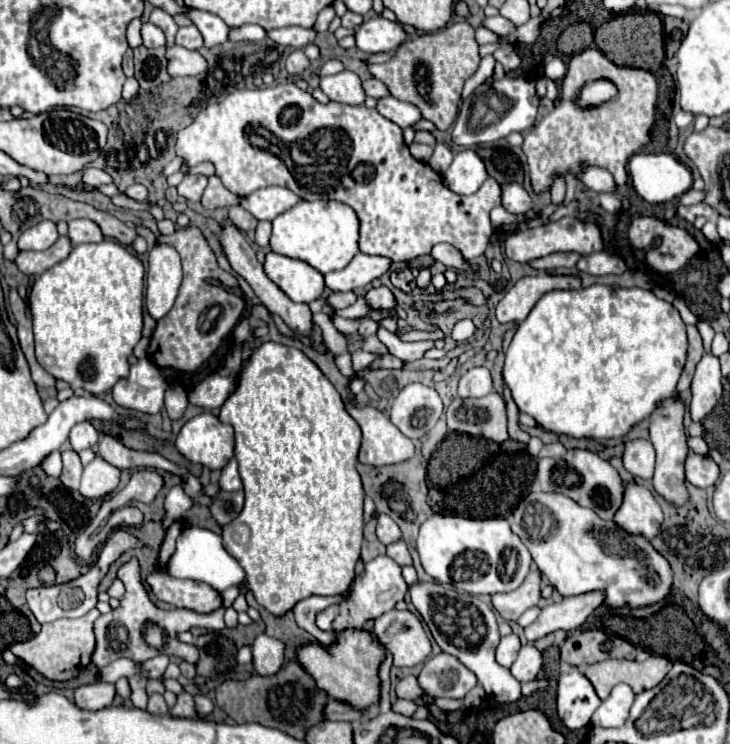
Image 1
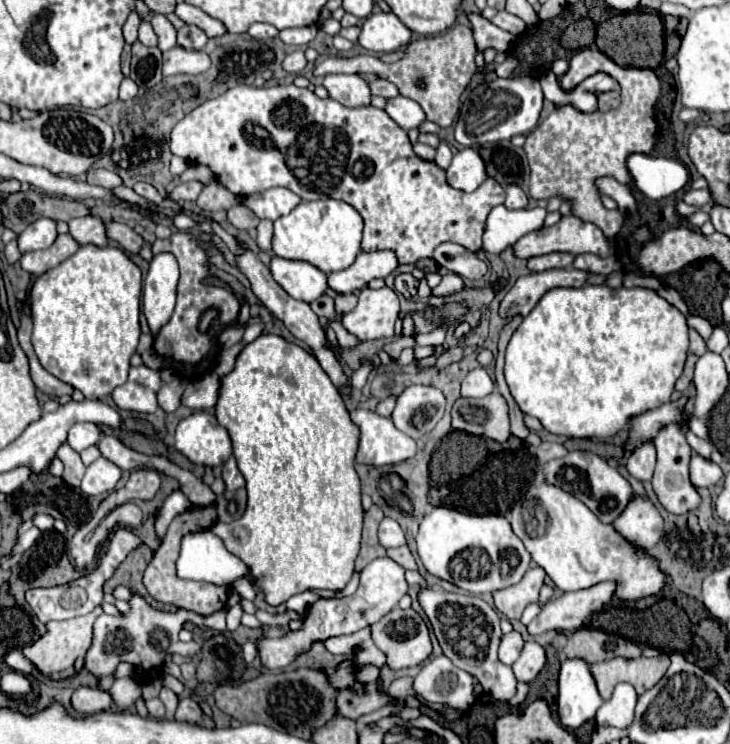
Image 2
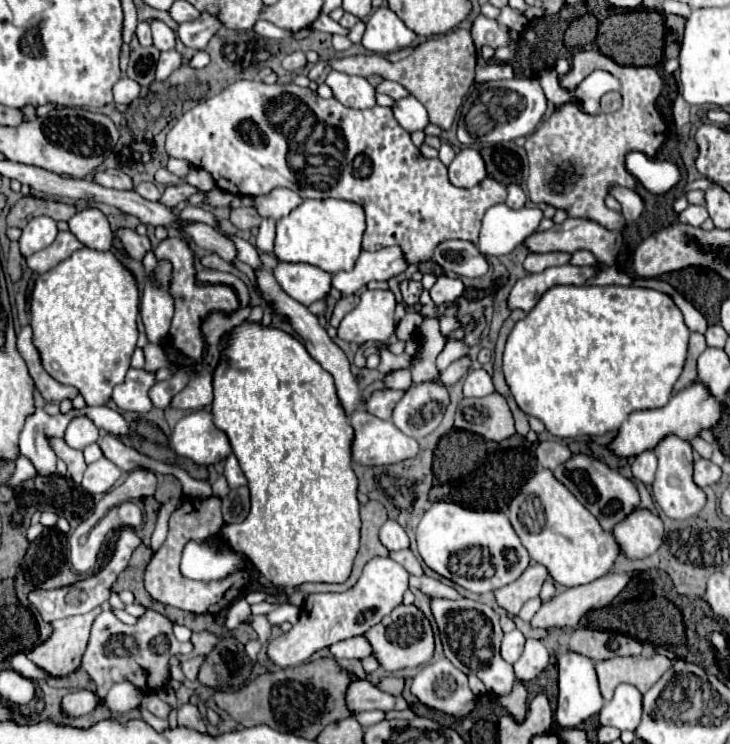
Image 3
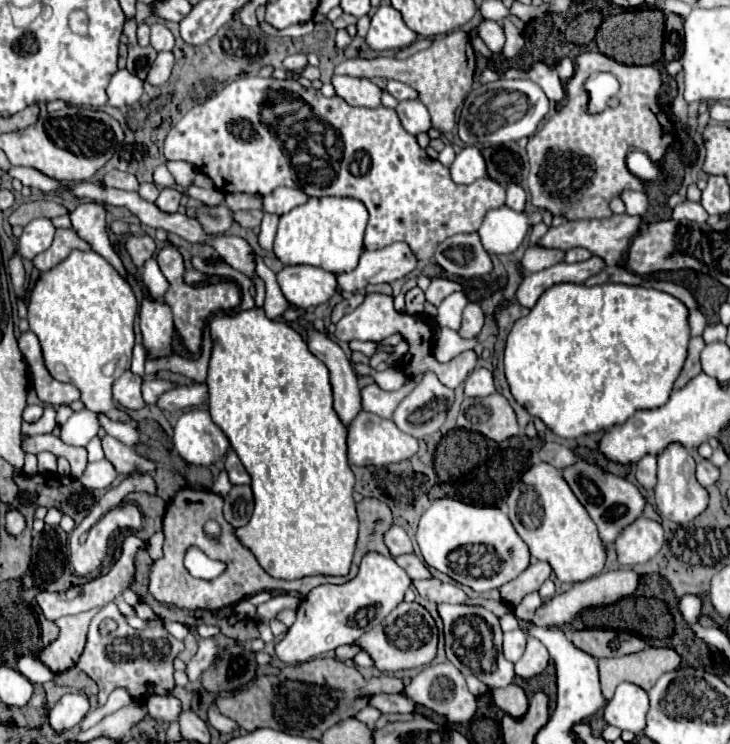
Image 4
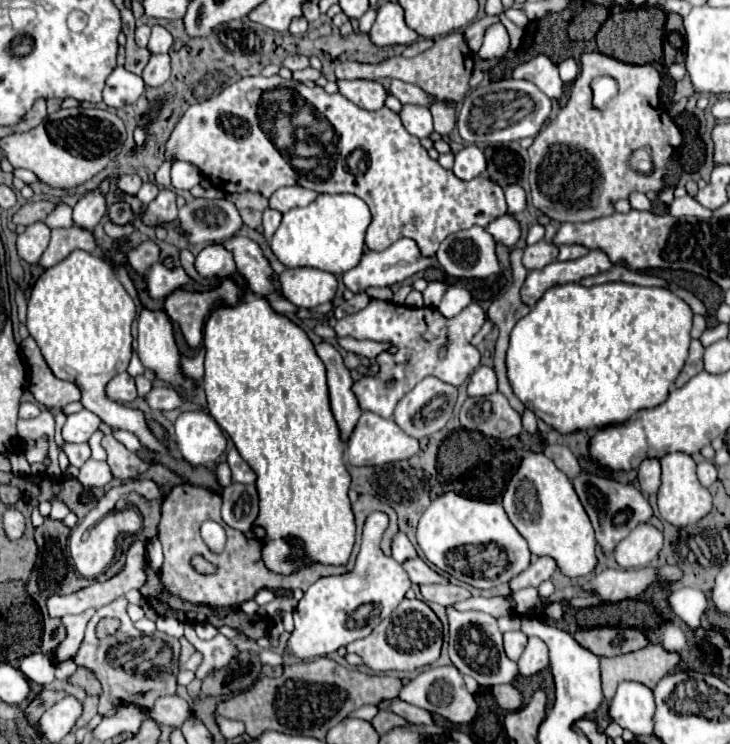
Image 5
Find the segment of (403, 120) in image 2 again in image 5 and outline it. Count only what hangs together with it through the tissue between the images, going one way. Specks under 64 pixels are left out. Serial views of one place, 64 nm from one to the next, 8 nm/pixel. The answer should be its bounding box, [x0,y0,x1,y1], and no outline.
[400,104,434,138]

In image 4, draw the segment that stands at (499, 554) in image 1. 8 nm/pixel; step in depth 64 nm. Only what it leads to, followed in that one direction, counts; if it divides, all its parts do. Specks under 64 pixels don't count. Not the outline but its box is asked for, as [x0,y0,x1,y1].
[416,498,530,592]

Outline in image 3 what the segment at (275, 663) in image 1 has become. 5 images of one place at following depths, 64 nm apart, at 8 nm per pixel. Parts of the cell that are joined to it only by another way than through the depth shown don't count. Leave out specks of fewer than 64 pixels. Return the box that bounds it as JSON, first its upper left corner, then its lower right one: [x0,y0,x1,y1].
[268,556,408,668]

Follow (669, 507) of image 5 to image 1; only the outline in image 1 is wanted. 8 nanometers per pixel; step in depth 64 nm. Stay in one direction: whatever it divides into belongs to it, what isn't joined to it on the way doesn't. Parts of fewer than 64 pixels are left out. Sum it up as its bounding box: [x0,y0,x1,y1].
[650,396,690,506]

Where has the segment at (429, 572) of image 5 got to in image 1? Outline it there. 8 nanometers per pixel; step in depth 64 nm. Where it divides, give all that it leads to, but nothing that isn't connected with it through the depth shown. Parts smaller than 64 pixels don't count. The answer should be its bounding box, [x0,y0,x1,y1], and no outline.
[388,540,412,566]

